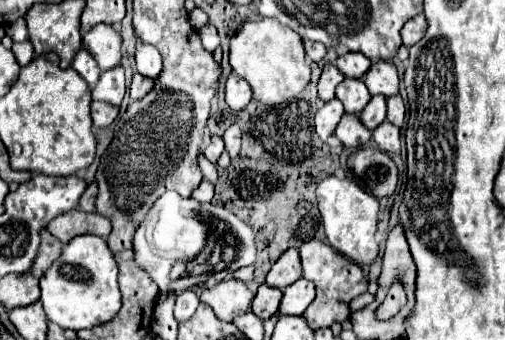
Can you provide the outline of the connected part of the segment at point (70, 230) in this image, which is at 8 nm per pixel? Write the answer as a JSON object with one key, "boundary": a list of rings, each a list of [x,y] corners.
{"boundary":[[[73,210],[67,212],[55,220],[49,222],[47,230],[59,238],[63,244],[67,244],[71,238],[75,236],[83,236],[83,234],[95,234],[101,238],[107,238],[111,232],[111,224],[107,218],[103,218],[97,212],[81,212],[81,210]]]}

